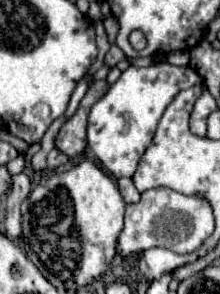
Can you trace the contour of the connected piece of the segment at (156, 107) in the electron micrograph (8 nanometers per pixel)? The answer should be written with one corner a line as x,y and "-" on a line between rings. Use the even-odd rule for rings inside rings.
166,61
150,67
128,67
120,79
110,85
108,93
92,107
88,115
88,147
96,159
118,179
132,177
142,153
152,143
158,119
168,101
182,91
202,85
200,75
192,67
176,67

